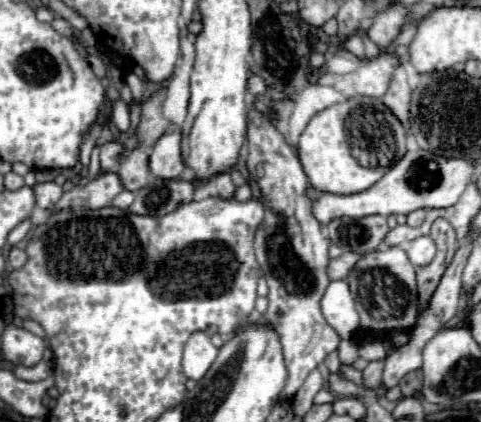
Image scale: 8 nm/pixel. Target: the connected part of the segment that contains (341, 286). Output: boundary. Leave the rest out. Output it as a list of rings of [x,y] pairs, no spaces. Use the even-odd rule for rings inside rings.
[[[345,280],[331,282],[321,298],[321,312],[327,324],[341,336],[351,338],[355,330],[361,328],[359,316],[353,304],[353,296]]]

